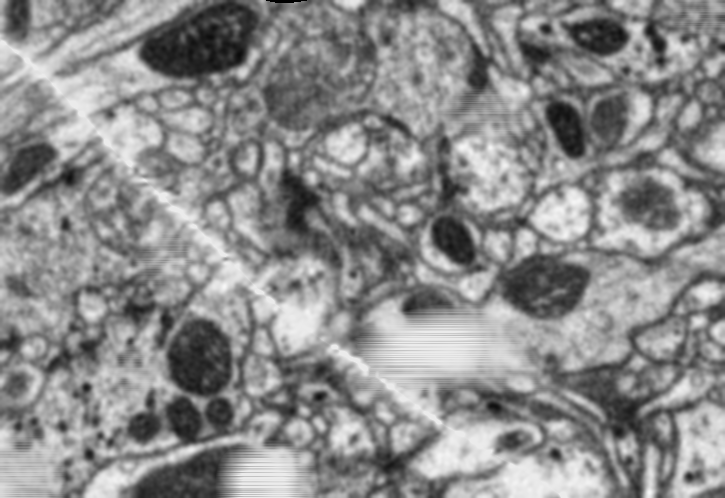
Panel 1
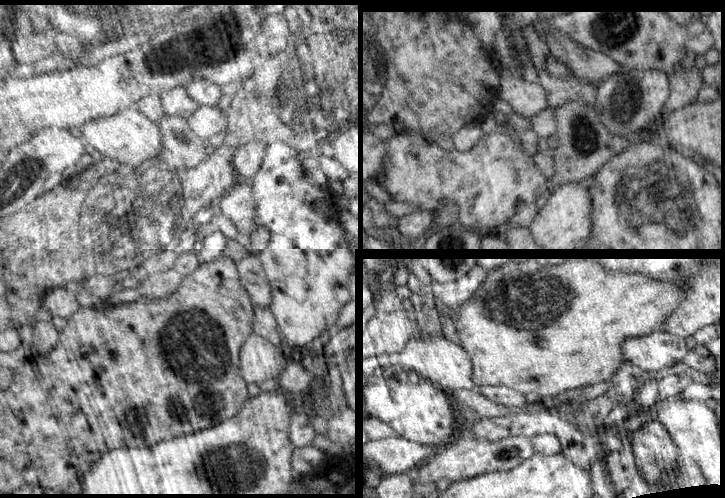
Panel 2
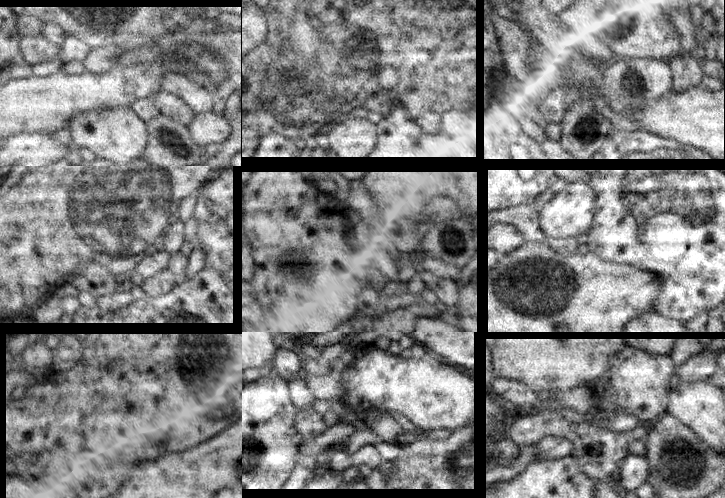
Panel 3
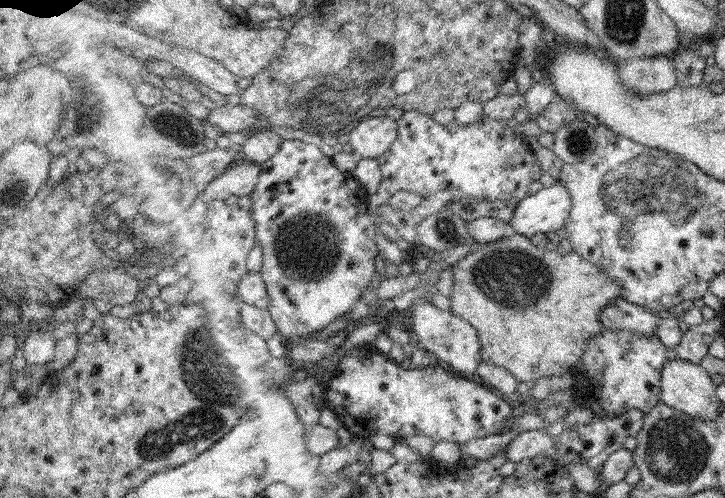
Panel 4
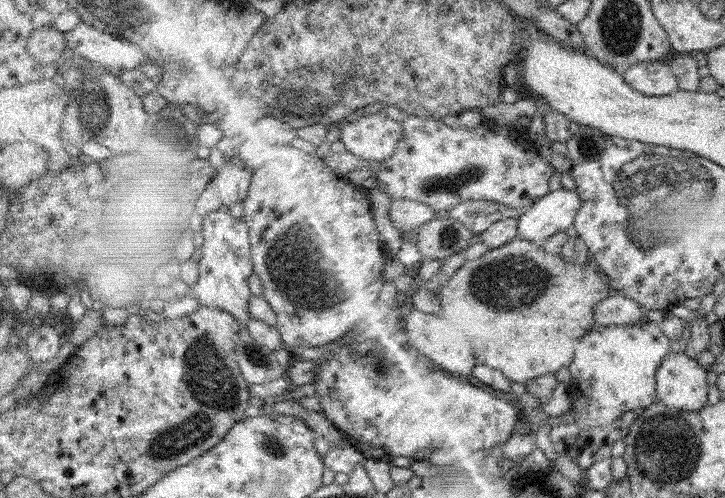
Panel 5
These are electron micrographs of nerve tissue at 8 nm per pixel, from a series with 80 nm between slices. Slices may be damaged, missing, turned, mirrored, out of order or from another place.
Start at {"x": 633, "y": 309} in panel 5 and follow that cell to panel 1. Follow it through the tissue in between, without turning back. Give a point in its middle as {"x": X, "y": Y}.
{"x": 662, "y": 341}

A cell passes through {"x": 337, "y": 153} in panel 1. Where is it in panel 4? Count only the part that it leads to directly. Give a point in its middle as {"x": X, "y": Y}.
{"x": 372, "y": 138}

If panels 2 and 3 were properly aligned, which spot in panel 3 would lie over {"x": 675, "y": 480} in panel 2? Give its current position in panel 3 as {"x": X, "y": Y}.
{"x": 693, "y": 477}

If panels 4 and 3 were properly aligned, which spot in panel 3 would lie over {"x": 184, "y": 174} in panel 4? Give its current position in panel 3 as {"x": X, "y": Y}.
{"x": 170, "y": 171}

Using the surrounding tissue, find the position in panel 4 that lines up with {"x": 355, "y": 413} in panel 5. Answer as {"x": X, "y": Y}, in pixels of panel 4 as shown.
{"x": 345, "y": 394}

